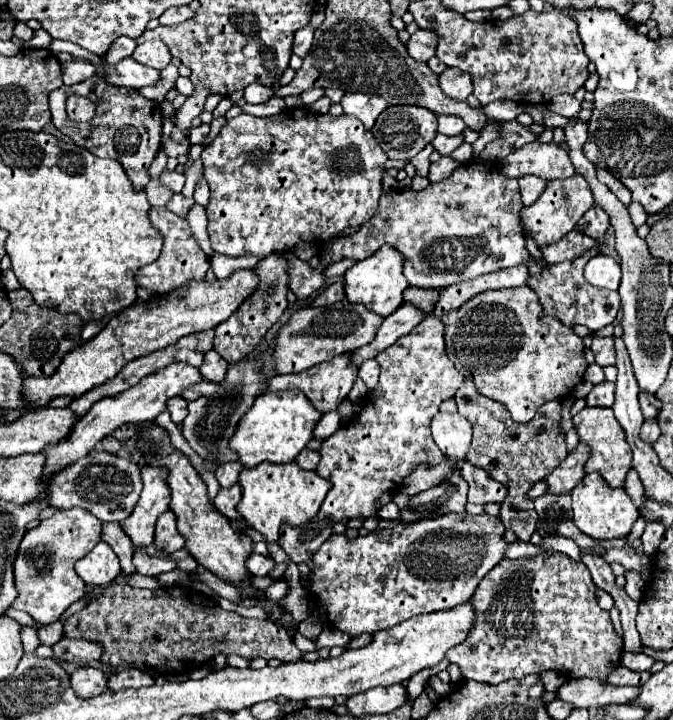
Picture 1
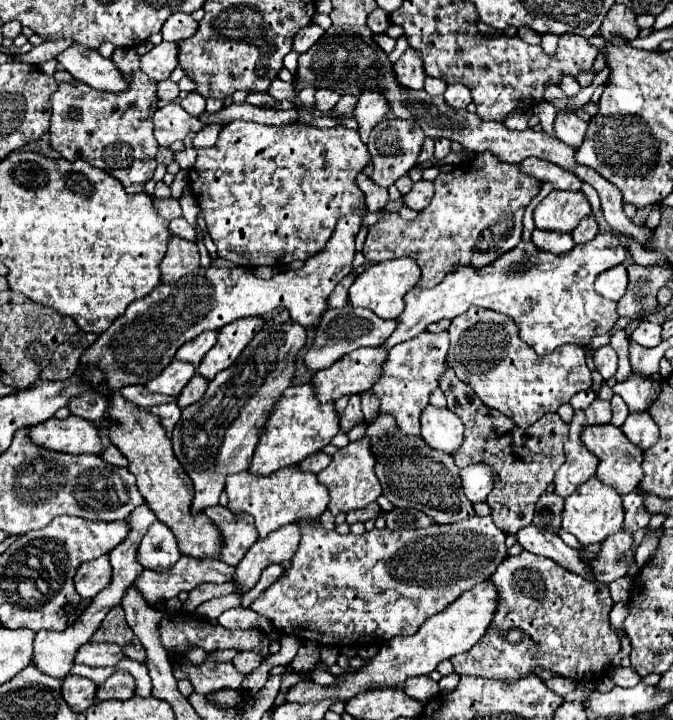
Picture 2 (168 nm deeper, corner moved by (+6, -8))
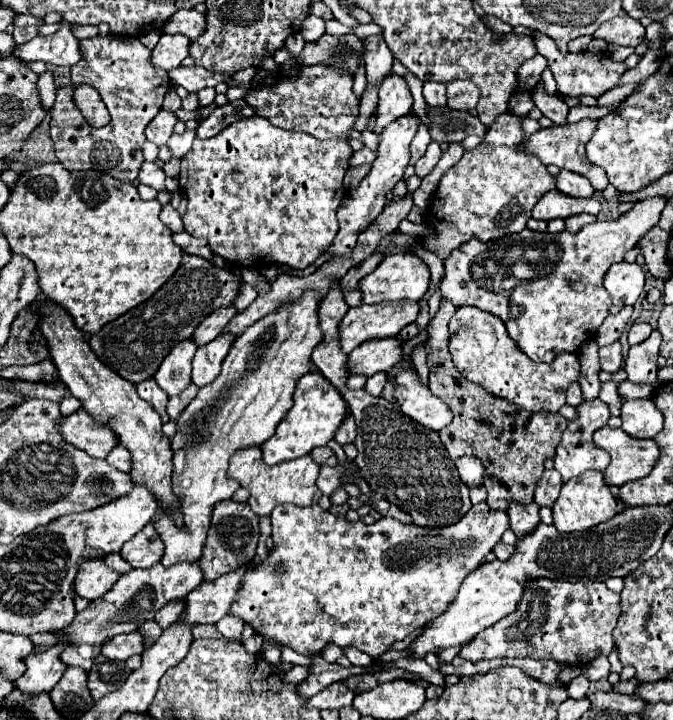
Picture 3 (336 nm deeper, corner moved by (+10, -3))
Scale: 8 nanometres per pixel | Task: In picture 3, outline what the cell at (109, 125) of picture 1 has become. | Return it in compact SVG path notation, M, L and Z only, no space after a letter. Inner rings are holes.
M91 37L83 39L81 47L85 47L85 67L71 67L71 83L55 89L57 97L49 109L55 155L69 171L95 169L109 173L119 181L133 183L145 163L145 127L161 111L163 95L171 81L165 71L157 71L157 67L149 63L149 49L141 41L123 37ZM75 83L89 83L99 91L111 115L109 125L95 129L83 119L73 103Z

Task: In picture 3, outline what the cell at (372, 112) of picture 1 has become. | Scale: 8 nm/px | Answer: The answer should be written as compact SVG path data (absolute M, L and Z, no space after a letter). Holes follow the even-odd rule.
M381 35L367 37L363 43L365 43L363 61L365 61L365 73L367 73L367 89L373 89L383 83L385 75L389 75L393 67L393 53L385 45Z

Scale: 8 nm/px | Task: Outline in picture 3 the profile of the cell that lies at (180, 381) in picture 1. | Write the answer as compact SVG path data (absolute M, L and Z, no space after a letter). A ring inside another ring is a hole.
M191 339L181 341L157 369L155 381L169 397L179 395L179 391L191 383L191 359L195 355L195 349L197 345L191 343Z

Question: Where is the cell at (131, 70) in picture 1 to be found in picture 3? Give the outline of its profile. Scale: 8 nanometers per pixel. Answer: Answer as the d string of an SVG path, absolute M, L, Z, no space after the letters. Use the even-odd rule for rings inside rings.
M63 25L57 33L41 37L37 35L29 43L17 45L17 51L13 53L21 61L43 61L47 65L63 65L63 67L73 67L83 61L79 39L73 37L67 25Z

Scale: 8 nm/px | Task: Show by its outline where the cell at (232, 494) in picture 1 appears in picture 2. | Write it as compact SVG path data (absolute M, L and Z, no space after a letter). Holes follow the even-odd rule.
M211 506L205 510L215 528L221 532L223 548L219 560L237 566L245 552L257 542L257 528L253 528L253 518L245 514L235 514L225 506Z

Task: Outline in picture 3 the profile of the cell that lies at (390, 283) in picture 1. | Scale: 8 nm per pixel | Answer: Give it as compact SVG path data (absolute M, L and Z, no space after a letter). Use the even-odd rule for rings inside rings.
M391 253L387 255L375 271L365 275L359 281L359 291L363 303L393 303L393 301L419 301L429 287L429 269L417 257L409 253Z

